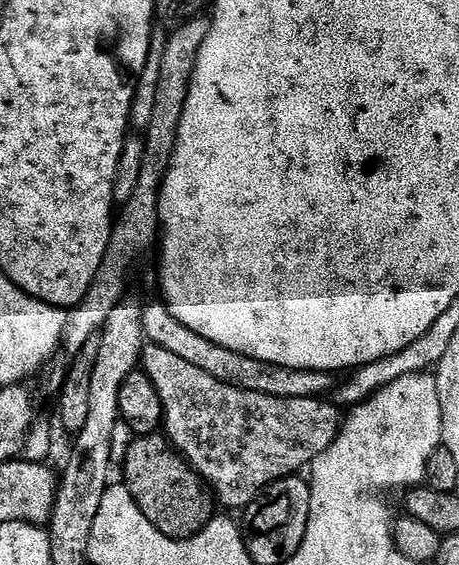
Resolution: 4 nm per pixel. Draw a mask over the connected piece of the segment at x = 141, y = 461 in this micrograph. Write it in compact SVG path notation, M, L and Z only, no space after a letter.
M160 432L138 436L128 442L123 483L131 491L139 511L163 535L187 541L202 533L215 516L215 497L192 465L173 448Z

